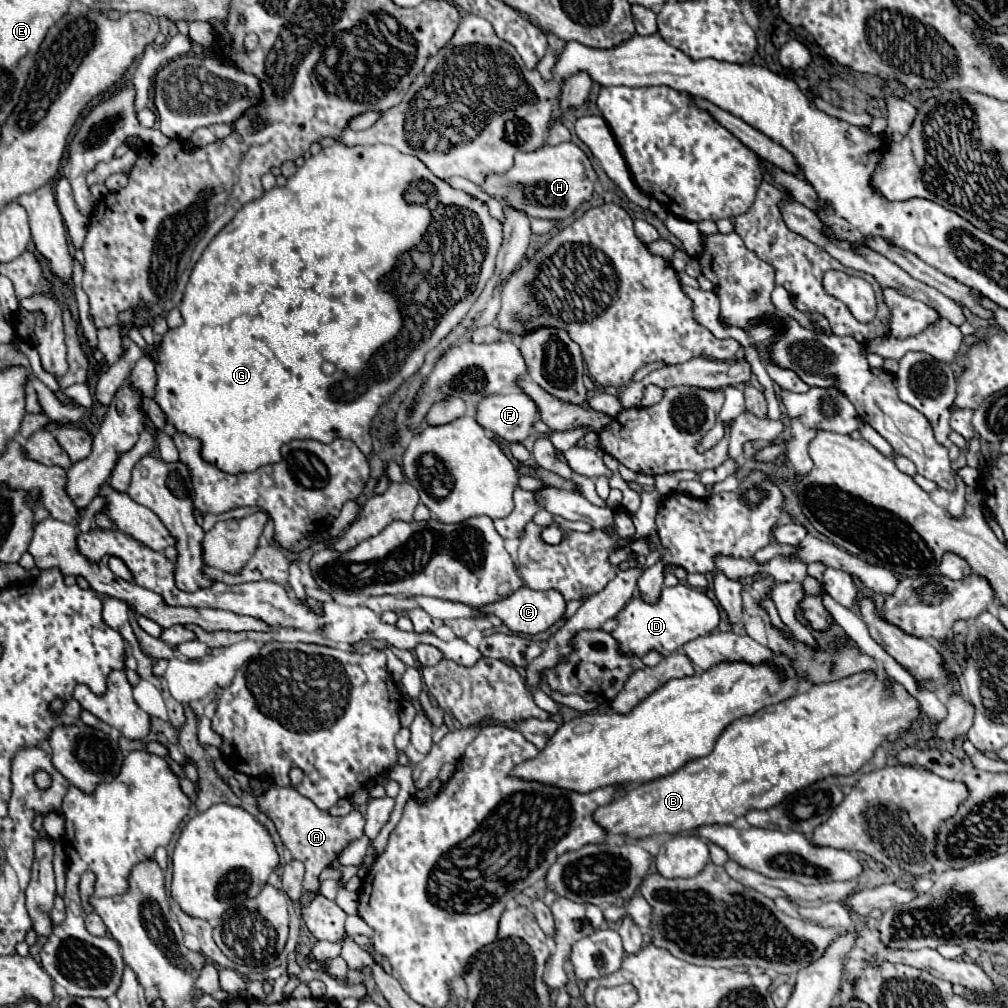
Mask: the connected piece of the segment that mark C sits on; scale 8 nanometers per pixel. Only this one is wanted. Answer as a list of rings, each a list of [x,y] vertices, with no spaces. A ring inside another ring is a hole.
[[[520,587],[518,591],[514,591],[506,599],[498,599],[494,603],[482,605],[478,611],[482,615],[496,615],[514,633],[536,635],[536,633],[546,631],[548,627],[552,627],[558,619],[562,619],[564,609],[566,609],[566,601],[558,591],[554,591],[554,589],[550,589],[550,591],[534,591],[534,589],[528,589],[528,587]]]

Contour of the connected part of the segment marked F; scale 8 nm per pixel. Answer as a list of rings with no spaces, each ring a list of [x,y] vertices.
[[[522,391],[490,395],[478,403],[476,421],[498,437],[520,443],[524,441],[538,417],[536,403]]]

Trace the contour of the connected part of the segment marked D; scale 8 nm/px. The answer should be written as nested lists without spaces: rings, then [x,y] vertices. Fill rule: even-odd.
[[[684,583],[676,587],[664,587],[658,603],[648,605],[640,597],[634,597],[618,615],[618,627],[612,631],[612,637],[620,643],[620,651],[628,655],[642,657],[650,649],[656,649],[658,653],[676,651],[684,643],[708,635],[714,631],[720,623],[720,611],[718,605],[704,593],[696,591]]]

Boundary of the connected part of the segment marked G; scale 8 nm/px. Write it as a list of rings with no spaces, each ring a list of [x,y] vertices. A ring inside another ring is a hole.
[[[336,143],[336,145],[332,145],[332,147],[324,147],[318,155],[312,155],[312,157],[286,181],[284,187],[274,187],[274,189],[266,191],[264,197],[246,203],[246,205],[234,215],[234,219],[232,219],[232,221],[210,241],[210,245],[204,249],[200,261],[198,261],[198,263],[194,265],[194,269],[192,269],[190,281],[188,281],[186,291],[184,291],[184,299],[182,299],[182,317],[184,317],[184,323],[182,323],[180,327],[176,327],[176,329],[170,329],[170,331],[162,337],[162,347],[160,347],[160,351],[158,351],[160,363],[156,365],[156,375],[158,375],[156,403],[158,403],[158,405],[162,407],[162,411],[166,413],[166,421],[172,423],[178,431],[182,431],[182,433],[186,433],[186,435],[190,435],[190,437],[202,439],[202,457],[204,457],[204,461],[214,463],[218,469],[222,469],[222,471],[226,471],[226,473],[256,471],[256,469],[262,467],[262,465],[278,463],[278,461],[280,461],[280,449],[282,449],[282,445],[288,443],[288,441],[292,441],[292,439],[314,439],[314,441],[320,441],[320,443],[330,443],[330,441],[334,441],[336,437],[352,439],[364,455],[370,455],[370,453],[372,453],[370,423],[372,423],[374,415],[378,413],[380,405],[382,405],[384,401],[388,401],[390,395],[396,393],[396,389],[398,389],[408,377],[412,377],[412,375],[422,367],[424,355],[426,355],[432,347],[436,347],[436,345],[464,319],[464,315],[470,311],[472,303],[478,299],[478,295],[482,293],[486,281],[488,281],[488,279],[492,277],[492,273],[494,273],[494,259],[496,259],[496,253],[498,253],[500,243],[502,243],[502,223],[500,223],[498,219],[494,219],[494,217],[488,213],[488,207],[486,207],[478,197],[474,197],[474,195],[470,195],[470,193],[466,193],[466,191],[454,189],[454,187],[450,187],[446,181],[438,179],[434,173],[430,173],[430,169],[428,169],[418,157],[414,157],[414,155],[404,155],[404,153],[396,151],[396,149],[390,147],[390,145],[354,145],[354,147],[348,147],[348,145],[344,145],[344,143]],[[432,221],[436,221],[436,227],[440,227],[438,223],[446,223],[446,229],[448,229],[448,231],[446,231],[446,237],[444,237],[442,241],[438,241],[434,267],[430,267],[430,271],[426,271],[426,273],[428,273],[426,277],[416,277],[416,275],[412,275],[412,273],[422,273],[422,271],[416,271],[416,269],[410,271],[408,267],[404,267],[404,259],[402,259],[402,257],[404,257],[404,253],[410,253],[414,247],[418,247],[418,245],[424,241],[424,237],[426,237],[428,227],[432,225]],[[326,361],[336,367],[336,371],[334,371],[332,375],[324,375],[324,373],[322,373],[322,365],[324,365]]]

